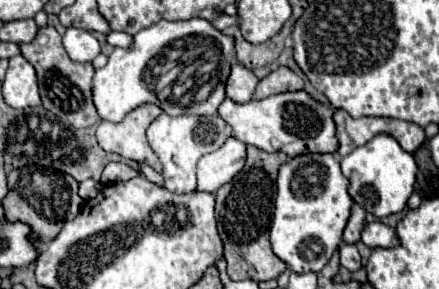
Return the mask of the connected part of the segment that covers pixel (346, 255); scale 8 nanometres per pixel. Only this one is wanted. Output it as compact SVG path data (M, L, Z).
M341 243L339 245L339 251L341 251L341 265L349 271L359 271L363 265L361 265L361 255L357 251L355 245L345 245Z

